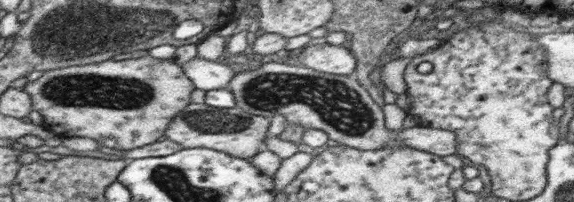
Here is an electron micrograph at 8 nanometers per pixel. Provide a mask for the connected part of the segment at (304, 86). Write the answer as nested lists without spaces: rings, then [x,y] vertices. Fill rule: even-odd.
[[[270,61],[256,64],[251,70],[234,75],[227,86],[236,108],[240,108],[244,115],[256,114],[271,120],[274,114],[282,114],[290,124],[325,132],[338,145],[355,147],[358,150],[406,145],[440,156],[456,155],[458,149],[458,139],[449,130],[418,126],[388,130],[382,124],[380,108],[372,102],[366,90],[358,86],[354,76],[324,74],[296,62]]]

